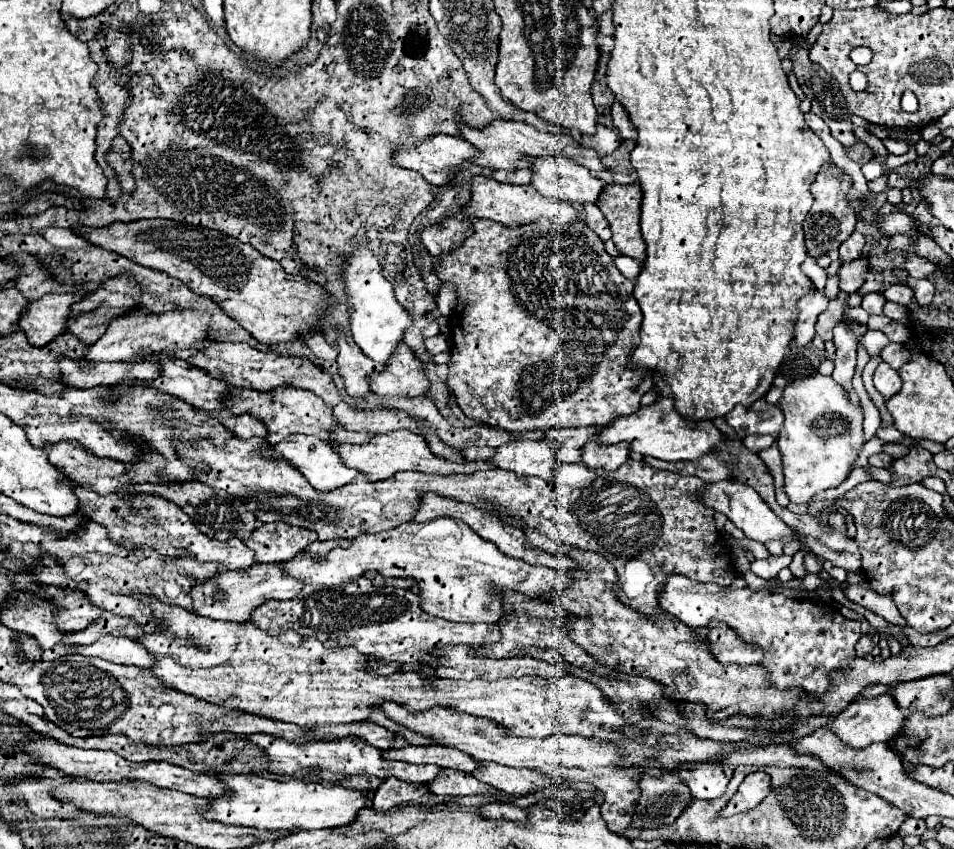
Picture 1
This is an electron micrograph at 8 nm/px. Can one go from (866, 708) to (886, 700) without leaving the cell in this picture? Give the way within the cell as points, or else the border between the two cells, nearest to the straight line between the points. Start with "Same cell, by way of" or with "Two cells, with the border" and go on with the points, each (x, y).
Same cell, by way of (878, 710)

